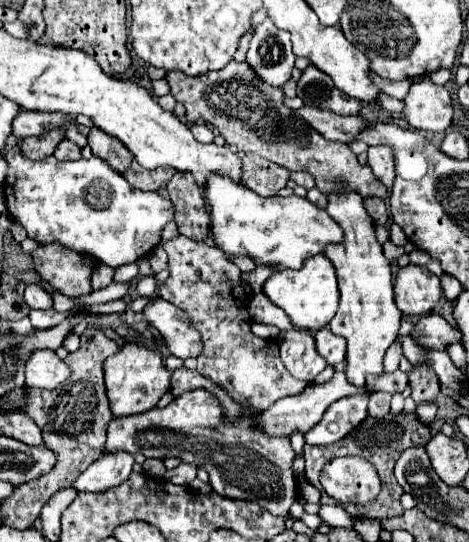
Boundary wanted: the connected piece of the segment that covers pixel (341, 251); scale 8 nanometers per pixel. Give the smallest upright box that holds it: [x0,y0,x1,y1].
[325,193,401,387]

